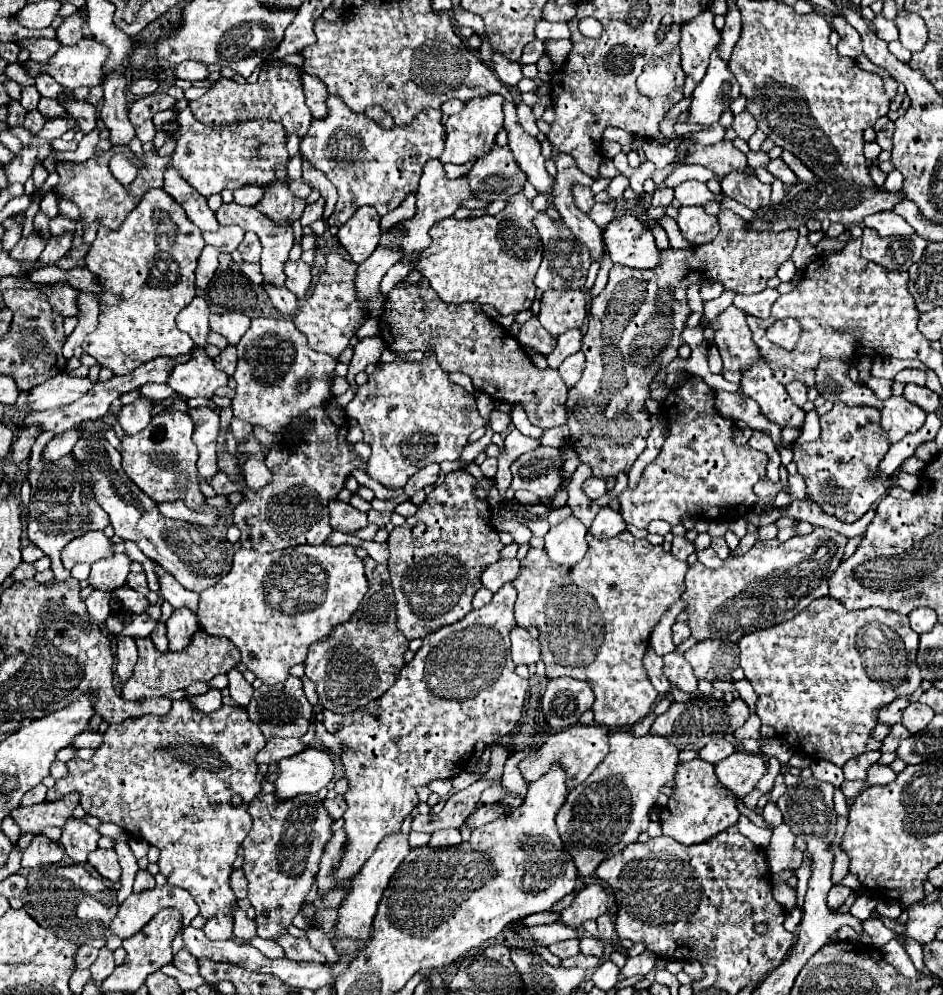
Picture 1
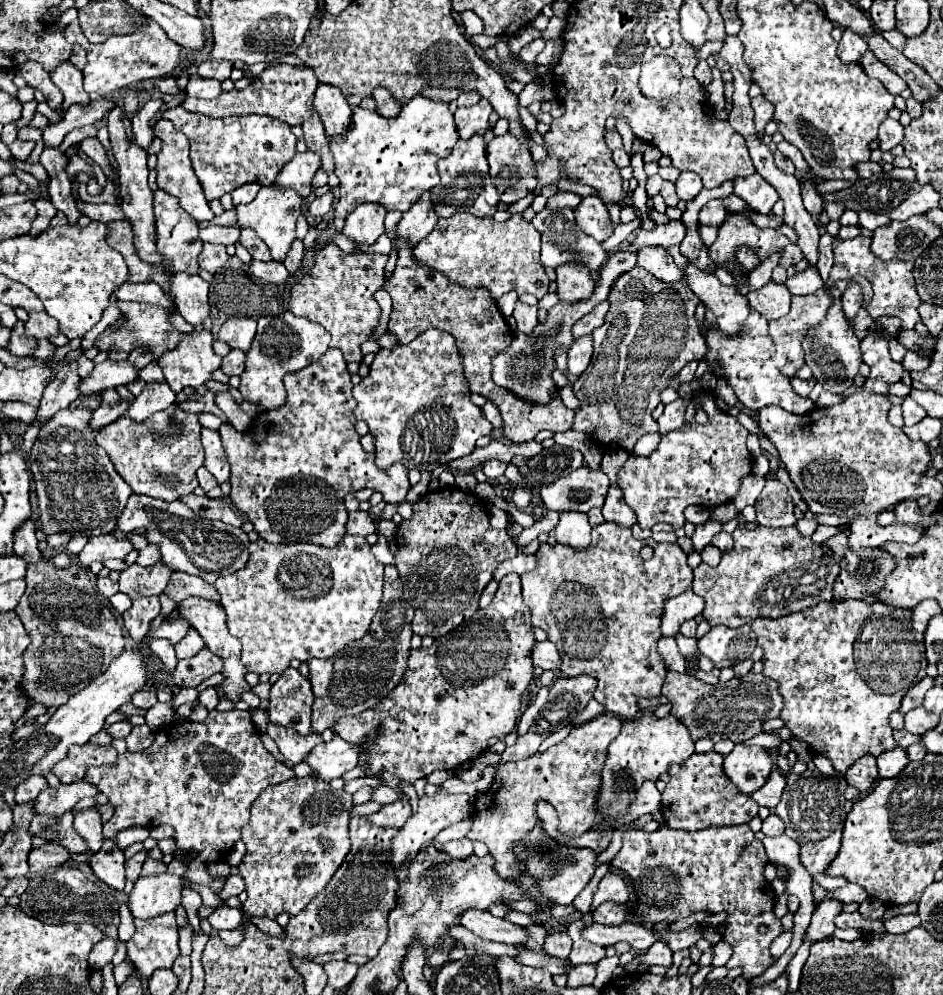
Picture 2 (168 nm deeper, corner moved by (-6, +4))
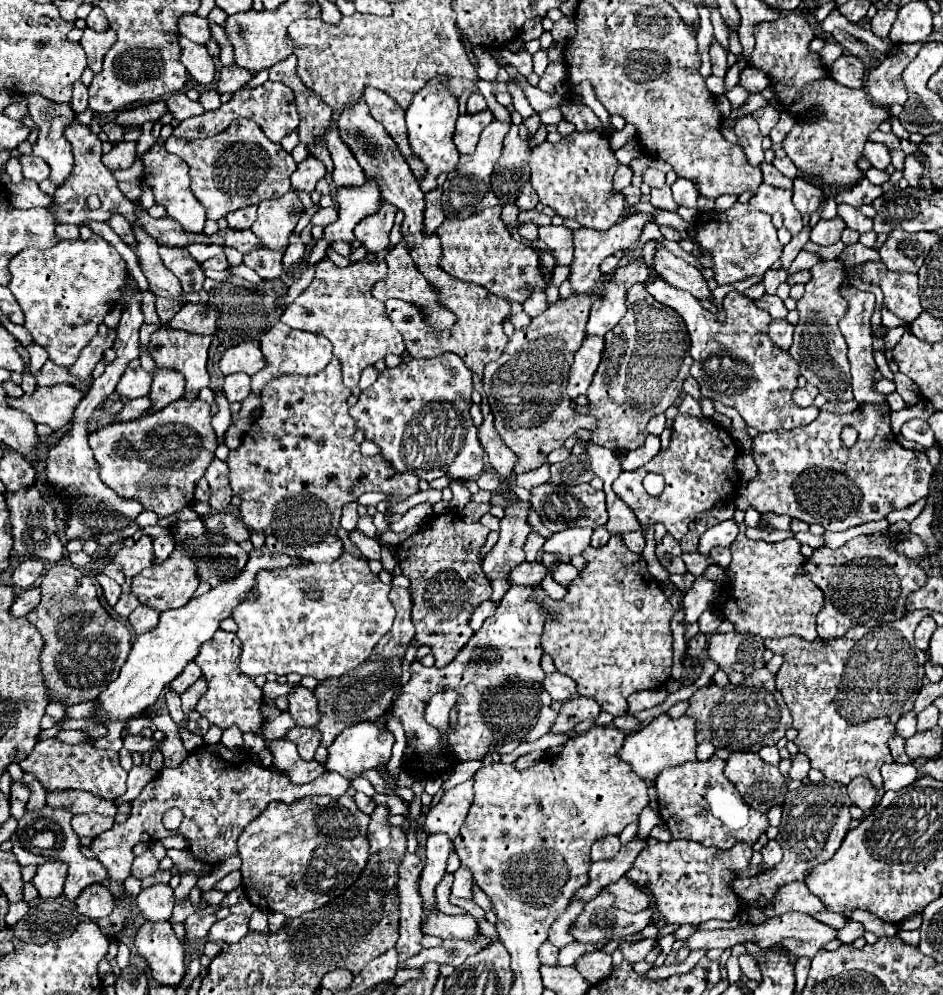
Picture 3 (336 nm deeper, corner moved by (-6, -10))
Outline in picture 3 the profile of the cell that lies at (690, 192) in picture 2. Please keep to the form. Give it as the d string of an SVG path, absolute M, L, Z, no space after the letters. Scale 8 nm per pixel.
M677 178L677 182L671 186L673 190L673 200L679 206L687 206L687 208L697 208L697 200L699 200L699 192L695 188L695 184L687 178Z

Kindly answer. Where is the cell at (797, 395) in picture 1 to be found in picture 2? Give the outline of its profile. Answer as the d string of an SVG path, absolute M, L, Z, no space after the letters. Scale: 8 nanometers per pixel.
M791 378L791 386L797 394L801 396L809 396L811 388L815 386L815 378L809 378L809 380L799 380L799 378Z

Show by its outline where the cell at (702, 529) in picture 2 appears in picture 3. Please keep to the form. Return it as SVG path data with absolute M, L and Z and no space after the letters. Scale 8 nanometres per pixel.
M725 520L709 530L705 530L699 538L699 554L707 556L711 548L715 546L731 546L731 542L737 538L739 528L733 520Z

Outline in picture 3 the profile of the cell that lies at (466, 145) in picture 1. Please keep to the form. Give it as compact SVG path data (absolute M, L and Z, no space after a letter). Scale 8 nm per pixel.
M491 110L479 112L479 114L461 114L457 118L457 130L455 130L455 146L461 154L471 154L477 146L479 134L485 126L493 122Z

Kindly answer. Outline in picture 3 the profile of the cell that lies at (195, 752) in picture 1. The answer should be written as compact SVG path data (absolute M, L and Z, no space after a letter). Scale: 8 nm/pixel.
M217 742L217 744L205 744L201 746L199 750L191 752L179 766L171 768L163 768L143 790L141 794L131 800L131 812L129 812L129 818L123 822L123 824L113 824L113 828L109 828L107 832L99 834L99 838L95 838L91 842L91 850L93 854L97 856L97 860L107 868L111 880L115 882L123 882L127 876L129 876L129 870L131 870L131 864L133 864L133 846L143 842L143 844L153 844L153 842L159 842L161 838L165 836L171 836L169 830L163 828L163 814L171 808L179 808L185 818L181 822L181 826L177 828L175 834L183 836L189 840L189 848L193 852L195 858L203 860L205 864L209 866L217 866L221 862L225 862L227 858L231 856L237 856L237 838L241 836L243 828L253 822L265 808L271 800L279 800L279 802L295 802L295 800L301 800L303 796L309 796L309 794L327 794L327 796L343 796L349 788L349 780L345 780L343 776L335 774L335 772L323 772L323 776L319 776L317 780L313 782L307 782L307 784L291 784L285 776L281 774L275 774L271 772L269 768L263 768L263 766L257 766L253 762L253 756L245 750L237 750L237 748L227 748L223 742Z

